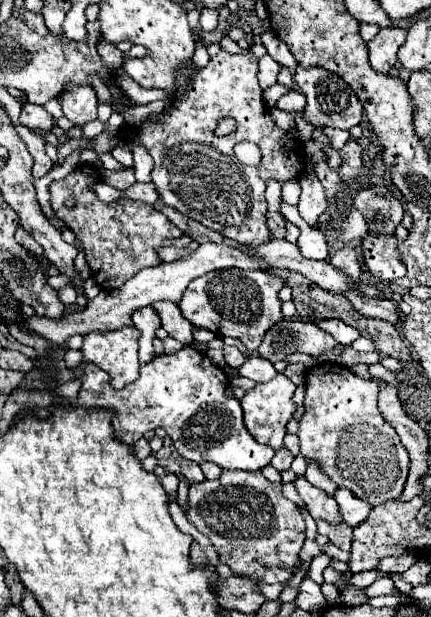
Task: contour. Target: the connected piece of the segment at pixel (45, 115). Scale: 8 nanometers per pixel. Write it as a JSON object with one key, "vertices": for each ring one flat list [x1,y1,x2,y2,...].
{"vertices":[[31,103,23,105,19,121,29,129,43,129,43,131,51,131,55,125,55,119,51,117,49,111,45,111,41,105,31,105]]}

